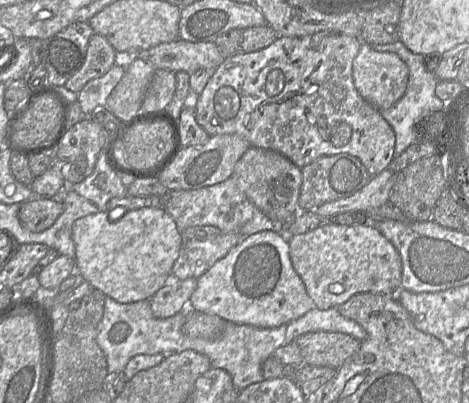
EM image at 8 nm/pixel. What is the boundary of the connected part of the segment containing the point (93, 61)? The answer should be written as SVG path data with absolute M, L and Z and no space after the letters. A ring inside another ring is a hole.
M93 34L82 66L68 79L64 87L72 92L79 93L87 82L103 76L113 67L116 54L117 51L105 37Z

